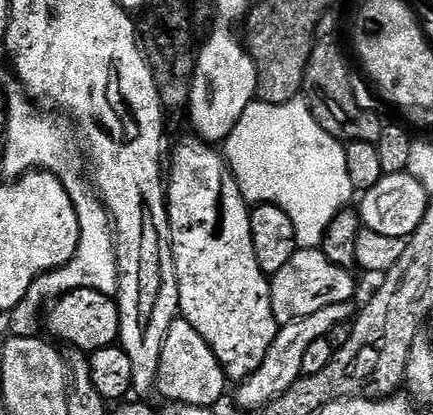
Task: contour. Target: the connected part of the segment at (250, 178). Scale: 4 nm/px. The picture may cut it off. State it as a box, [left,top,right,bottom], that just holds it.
[222,98,354,248]

